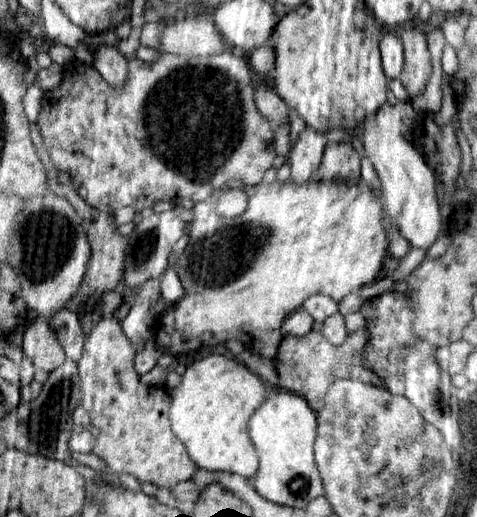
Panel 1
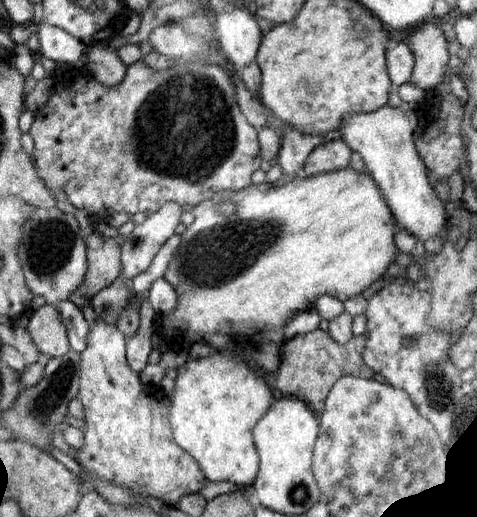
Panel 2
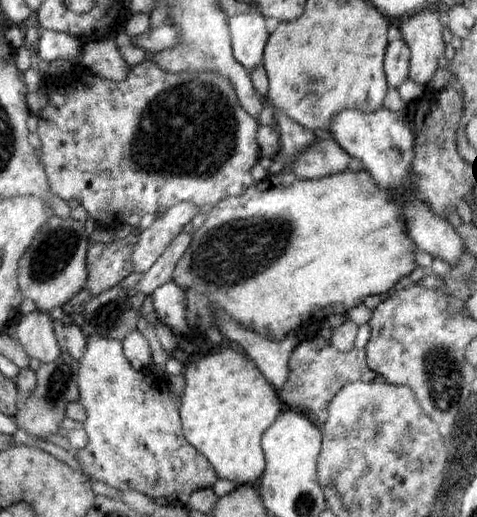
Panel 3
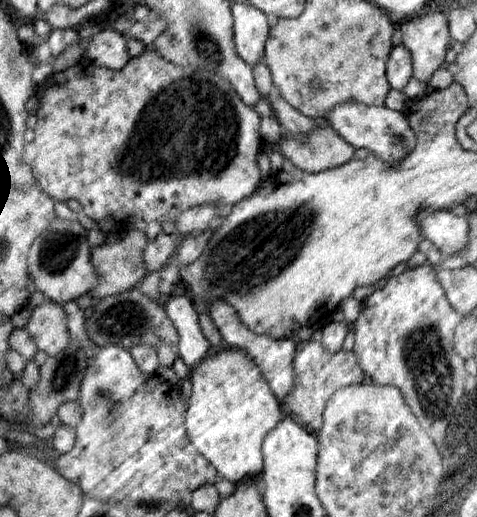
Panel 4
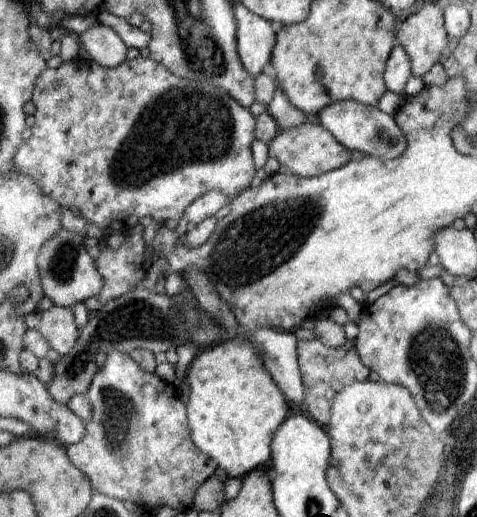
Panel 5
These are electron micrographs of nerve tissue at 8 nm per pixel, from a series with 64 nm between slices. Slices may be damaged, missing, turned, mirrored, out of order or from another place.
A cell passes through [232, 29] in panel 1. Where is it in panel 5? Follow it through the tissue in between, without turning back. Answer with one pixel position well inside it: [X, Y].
[256, 38]

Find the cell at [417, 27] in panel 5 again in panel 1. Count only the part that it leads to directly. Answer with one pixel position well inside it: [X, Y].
[418, 69]

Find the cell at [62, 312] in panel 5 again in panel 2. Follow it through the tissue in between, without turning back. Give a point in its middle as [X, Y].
[46, 330]

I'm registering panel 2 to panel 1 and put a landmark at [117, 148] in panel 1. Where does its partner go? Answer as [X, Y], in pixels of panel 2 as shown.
[111, 155]

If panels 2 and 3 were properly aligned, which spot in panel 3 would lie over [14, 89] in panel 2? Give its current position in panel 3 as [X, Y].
[13, 91]

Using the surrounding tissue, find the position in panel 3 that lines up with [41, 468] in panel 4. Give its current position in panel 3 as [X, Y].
[59, 461]

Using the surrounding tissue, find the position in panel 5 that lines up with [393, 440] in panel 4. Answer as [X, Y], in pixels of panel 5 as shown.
[395, 430]

